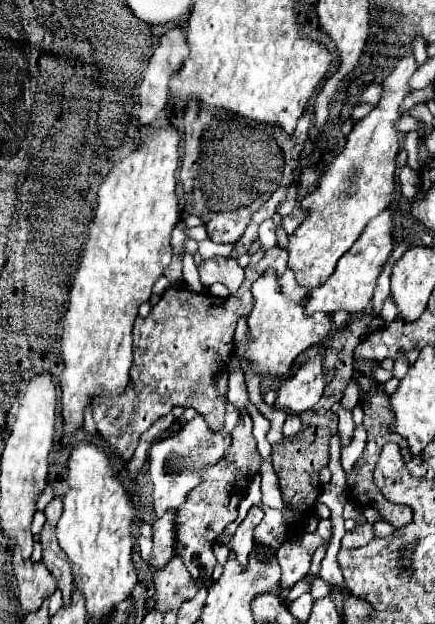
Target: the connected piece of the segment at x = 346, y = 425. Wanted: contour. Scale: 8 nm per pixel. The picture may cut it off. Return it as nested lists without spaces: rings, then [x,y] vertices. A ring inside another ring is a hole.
[[[338,410],[338,418],[340,418],[340,446],[348,446],[352,442],[352,434],[354,434],[354,422],[352,422],[352,414],[346,410]]]

